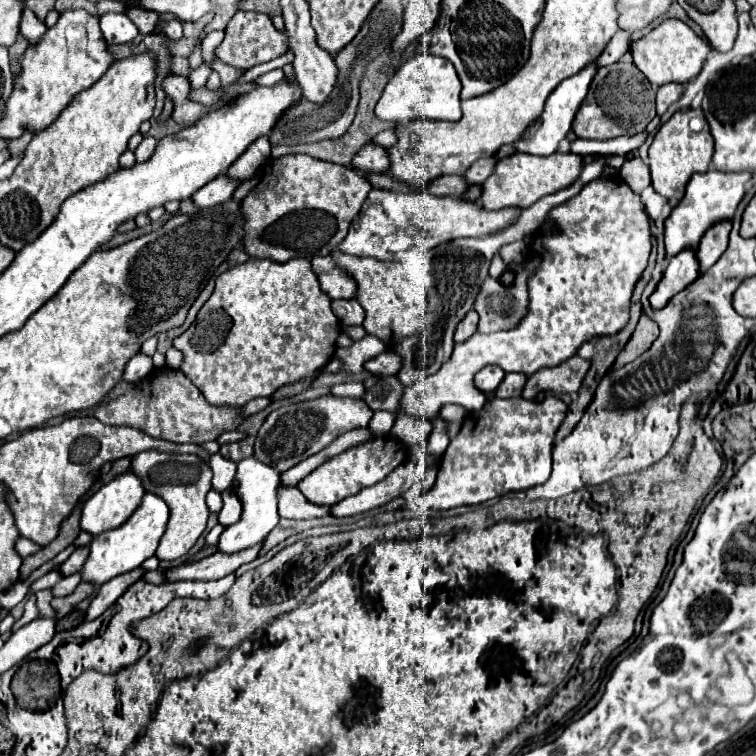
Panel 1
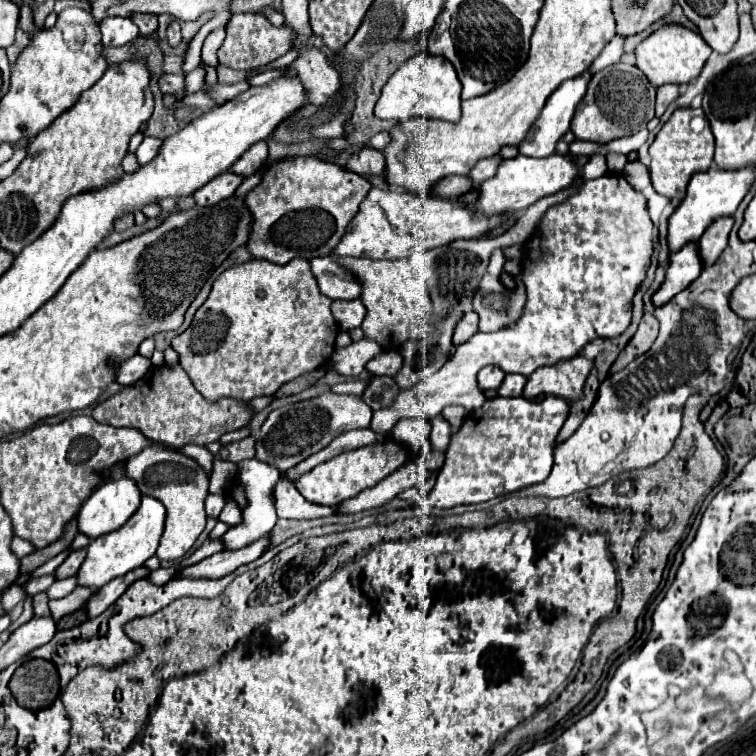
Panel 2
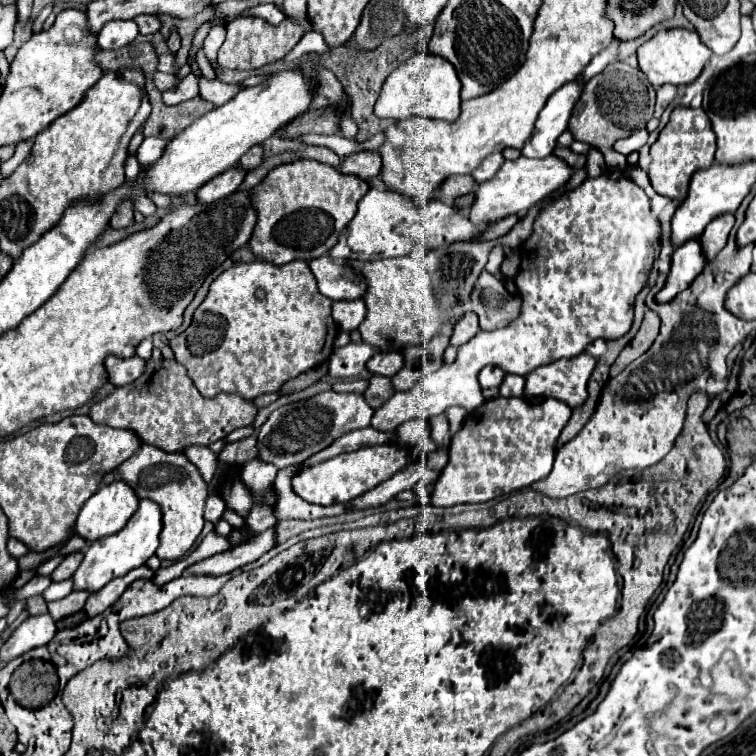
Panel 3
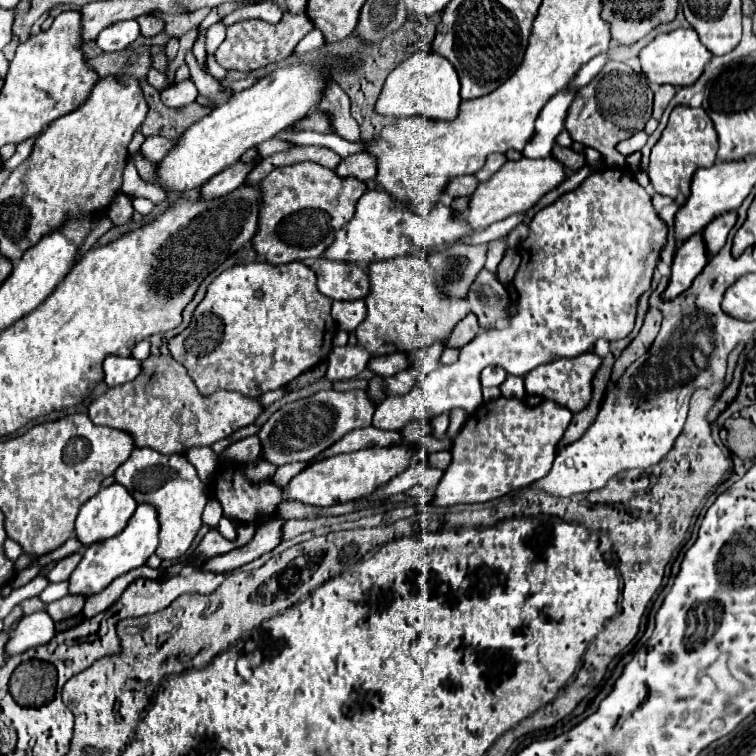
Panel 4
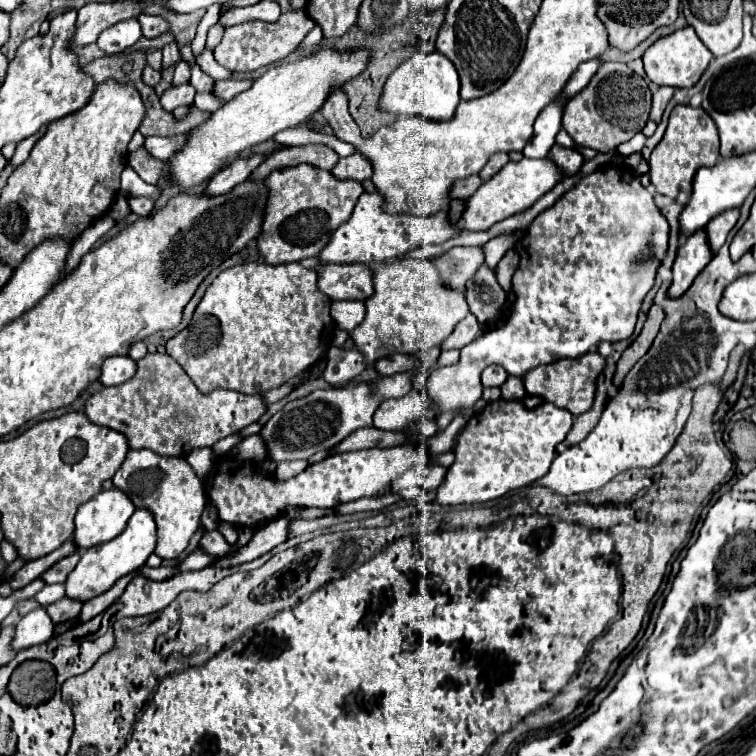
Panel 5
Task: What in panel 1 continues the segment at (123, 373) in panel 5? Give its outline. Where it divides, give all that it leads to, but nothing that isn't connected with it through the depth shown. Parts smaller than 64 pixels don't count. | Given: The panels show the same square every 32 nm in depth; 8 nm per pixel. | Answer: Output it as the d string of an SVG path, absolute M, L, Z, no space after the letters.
M140 352L140 354L136 354L136 356L126 364L124 380L126 380L126 382L138 382L138 380L144 380L152 370L154 370L152 358Z

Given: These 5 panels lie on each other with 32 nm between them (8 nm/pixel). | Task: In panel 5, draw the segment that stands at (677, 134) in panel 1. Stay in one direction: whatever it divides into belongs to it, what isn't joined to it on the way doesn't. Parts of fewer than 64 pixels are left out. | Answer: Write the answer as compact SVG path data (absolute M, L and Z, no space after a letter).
M676 106L670 114L664 138L652 150L652 156L648 160L648 174L656 192L668 198L678 198L678 194L690 196L692 178L696 170L702 166L714 166L718 162L718 148L718 130L712 118L701 107Z

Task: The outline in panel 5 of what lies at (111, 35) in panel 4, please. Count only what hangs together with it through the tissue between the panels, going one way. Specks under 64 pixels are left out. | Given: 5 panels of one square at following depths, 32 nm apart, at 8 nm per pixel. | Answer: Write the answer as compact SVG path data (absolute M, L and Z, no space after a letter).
M132 18L132 20L120 22L120 24L114 24L112 28L106 28L98 36L96 44L100 46L102 52L116 54L116 52L124 52L126 48L130 48L140 36L142 36L140 24L136 18Z

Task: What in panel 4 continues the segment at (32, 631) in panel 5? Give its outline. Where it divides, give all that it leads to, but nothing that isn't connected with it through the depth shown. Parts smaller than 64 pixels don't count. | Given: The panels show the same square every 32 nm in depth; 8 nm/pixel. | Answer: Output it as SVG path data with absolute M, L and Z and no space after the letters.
M36 612L30 616L24 616L16 630L12 632L10 640L4 646L6 656L16 656L22 654L34 646L44 646L52 640L56 634L54 630L54 620L46 612Z

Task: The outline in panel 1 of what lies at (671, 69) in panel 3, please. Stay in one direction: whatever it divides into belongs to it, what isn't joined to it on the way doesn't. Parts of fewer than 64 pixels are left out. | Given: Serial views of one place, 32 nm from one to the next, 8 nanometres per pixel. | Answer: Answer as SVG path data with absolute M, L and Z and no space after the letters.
M666 18L662 24L658 24L654 30L650 30L646 36L636 40L630 48L634 64L640 68L640 72L650 80L654 86L662 86L668 82L688 82L694 76L698 76L706 56L708 56L708 44L702 40L686 22L676 18Z

